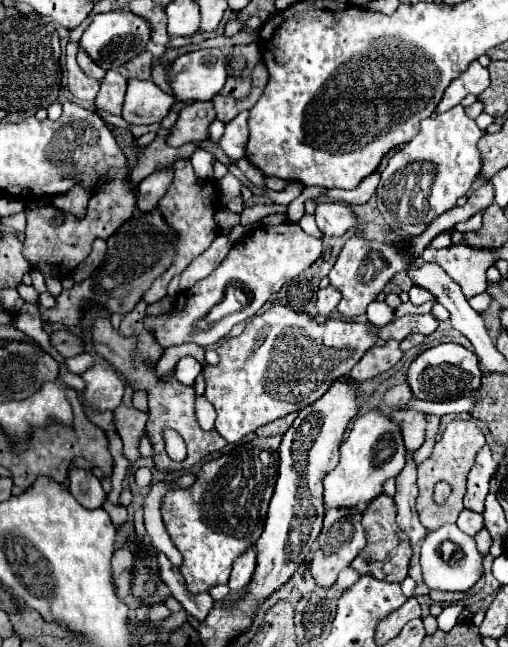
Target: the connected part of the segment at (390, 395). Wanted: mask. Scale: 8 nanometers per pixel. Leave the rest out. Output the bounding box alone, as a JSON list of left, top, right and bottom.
[385,383,413,407]

